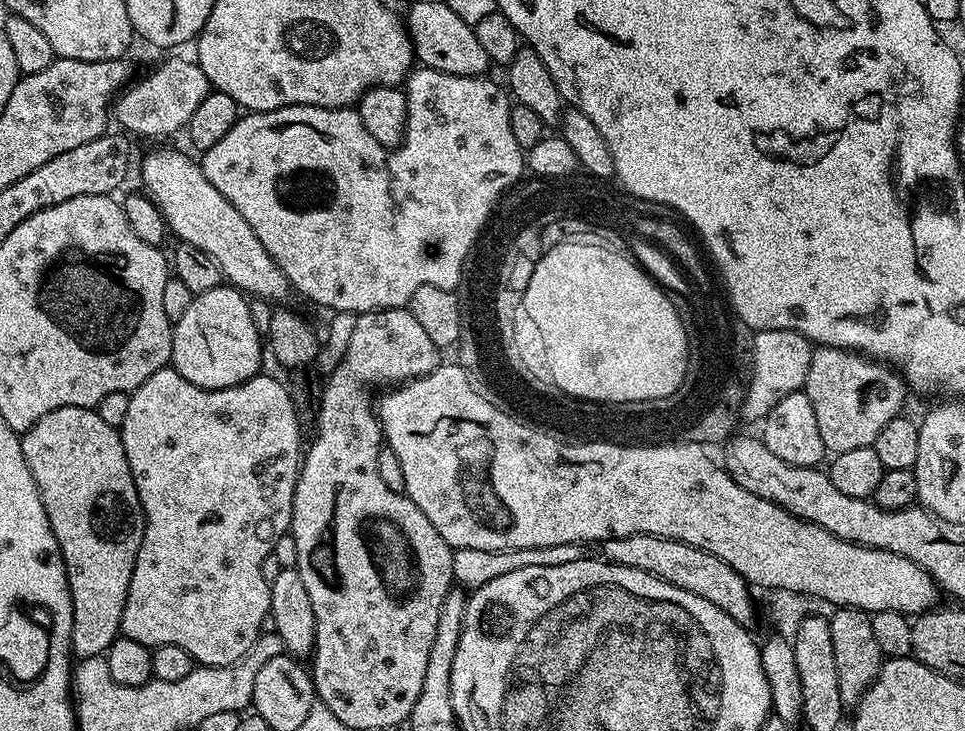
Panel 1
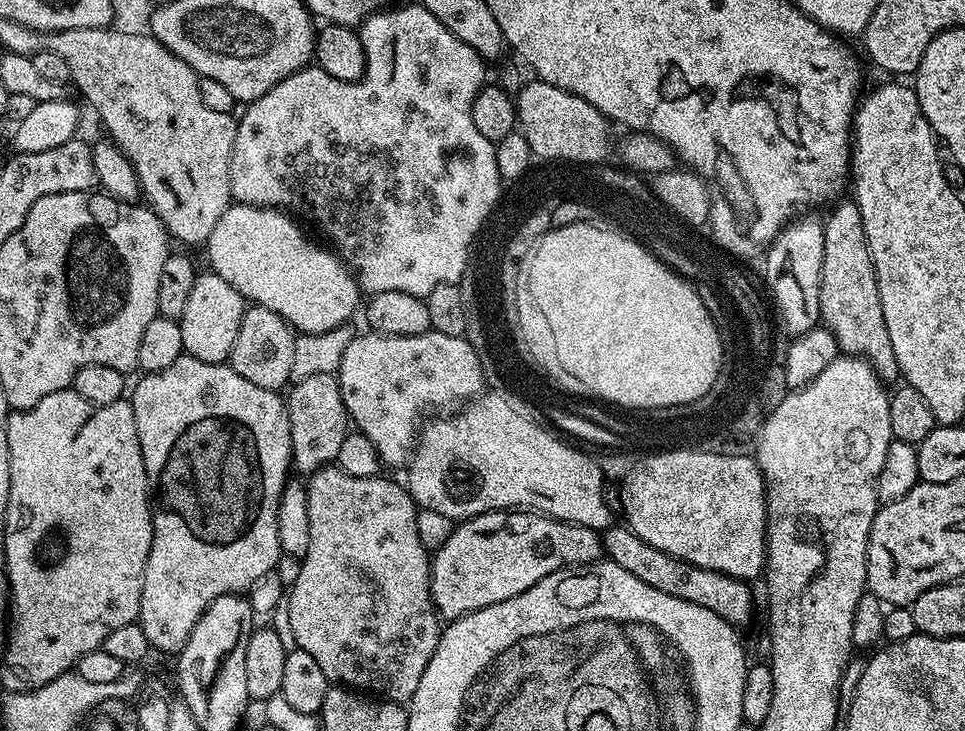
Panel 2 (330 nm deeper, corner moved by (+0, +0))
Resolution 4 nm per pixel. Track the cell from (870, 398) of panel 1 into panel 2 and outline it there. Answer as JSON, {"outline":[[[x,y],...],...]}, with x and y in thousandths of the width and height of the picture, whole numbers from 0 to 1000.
{"outline":[[[879,271],[879,274],[872,272],[869,276],[861,280],[858,301],[853,302],[854,308],[854,346],[852,347],[852,380],[850,382],[850,436],[853,447],[857,449],[859,454],[864,457],[866,464],[866,475],[872,483],[889,487],[896,492],[897,497],[908,508],[908,513],[917,523],[923,523],[924,518],[930,518],[933,514],[933,502],[926,490],[926,473],[922,473],[922,457],[918,451],[918,440],[914,435],[914,408],[910,408],[910,386],[908,384],[908,371],[906,369],[906,358],[904,349],[899,341],[899,327],[897,326],[897,315],[893,309],[893,293],[891,283],[887,279],[886,272]]]}

